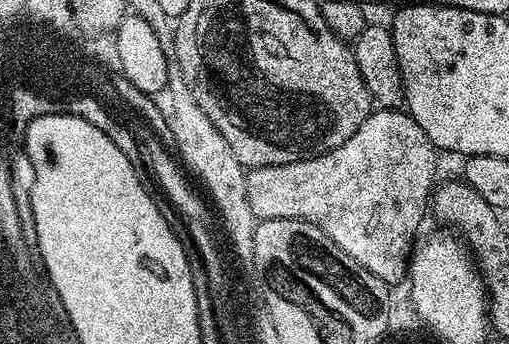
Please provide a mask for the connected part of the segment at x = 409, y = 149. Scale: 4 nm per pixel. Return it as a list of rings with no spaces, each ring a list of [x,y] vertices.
[[[377,107],[368,113],[366,122],[362,122],[342,146],[334,146],[329,152],[307,156],[298,162],[251,169],[245,175],[246,198],[257,221],[304,220],[318,226],[318,230],[350,254],[358,266],[370,270],[370,274],[377,276],[383,284],[395,286],[410,272],[410,257],[418,240],[416,231],[424,214],[427,215],[436,182],[436,156],[437,149],[407,111]]]

